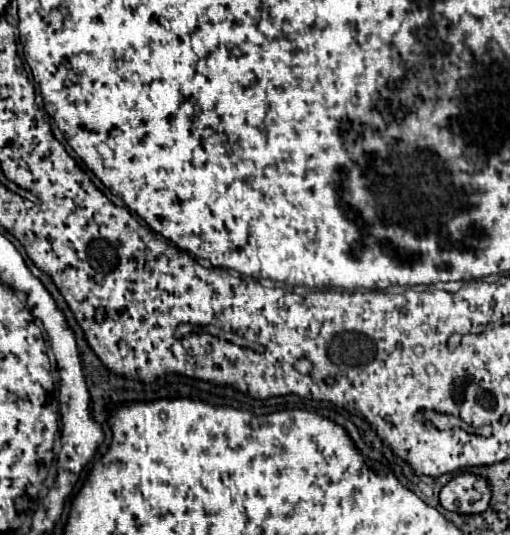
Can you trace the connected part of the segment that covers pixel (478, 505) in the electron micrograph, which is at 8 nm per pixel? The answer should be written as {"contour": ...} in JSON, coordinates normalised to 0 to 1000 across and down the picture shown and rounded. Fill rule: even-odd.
{"contour":[[[908,882],[869,908],[861,935],[865,946],[884,957],[943,961],[959,946],[963,908],[955,893],[924,882]]]}

